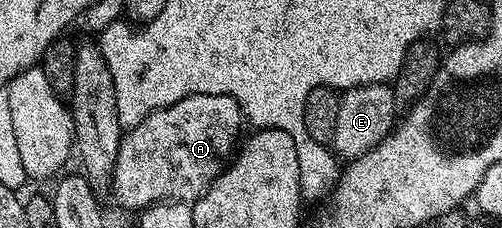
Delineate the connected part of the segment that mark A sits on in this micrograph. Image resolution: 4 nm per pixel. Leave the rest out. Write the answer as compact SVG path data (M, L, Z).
M196 94L175 104L151 112L138 126L122 137L119 156L115 160L111 194L121 206L140 212L158 203L192 204L228 167L239 146L243 115L241 105L231 96L222 94Z

